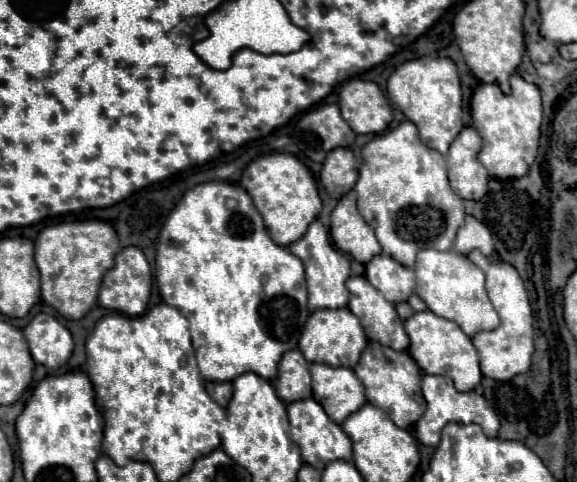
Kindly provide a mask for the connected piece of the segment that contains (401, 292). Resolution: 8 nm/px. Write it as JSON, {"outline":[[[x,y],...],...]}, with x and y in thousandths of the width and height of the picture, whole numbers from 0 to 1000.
{"outline":[[[667,525],[646,533],[633,550],[633,575],[678,629],[705,624],[705,616],[719,600],[719,562]]]}

